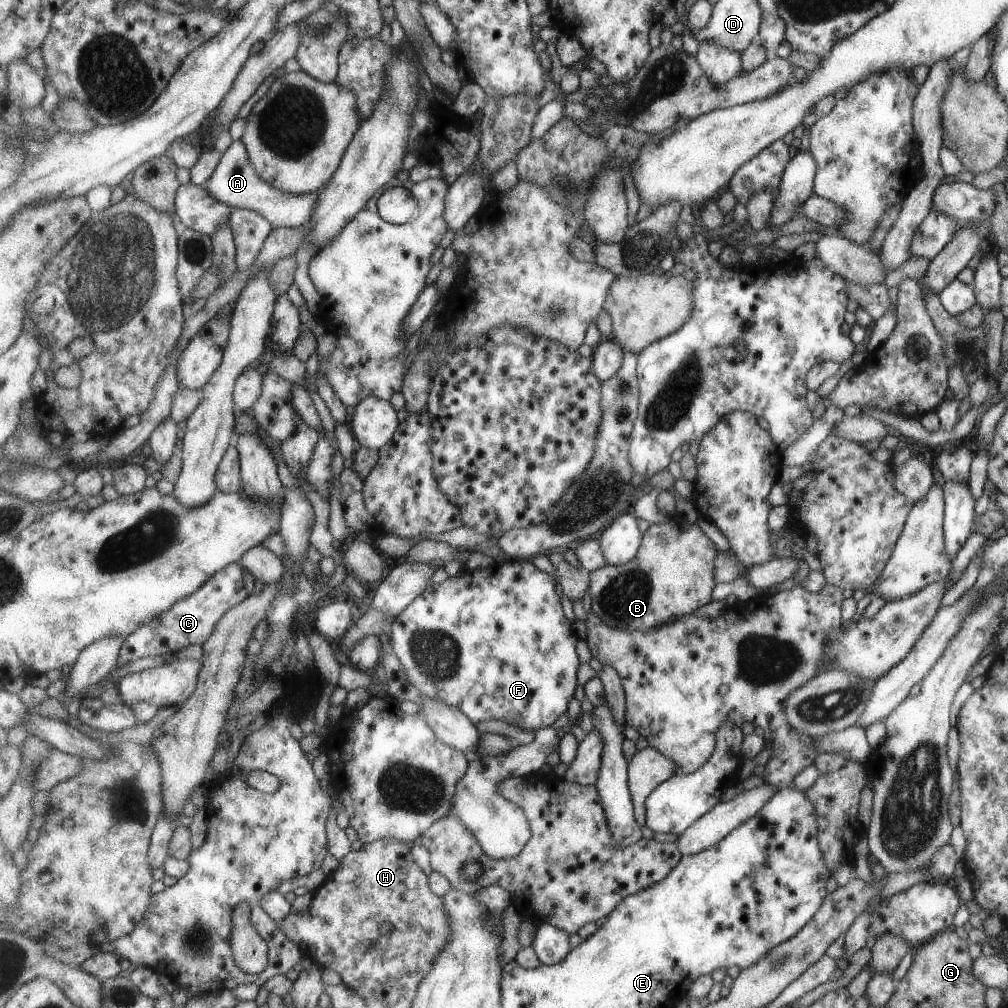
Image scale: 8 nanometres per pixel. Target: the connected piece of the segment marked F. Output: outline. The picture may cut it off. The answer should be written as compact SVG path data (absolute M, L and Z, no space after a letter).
M508 559L507 563L490 565L486 568L466 570L462 575L448 577L435 586L428 586L403 612L400 612L391 628L391 638L395 654L398 656L403 669L406 670L409 682L423 696L442 700L451 706L460 708L469 718L480 727L488 720L502 720L521 727L524 731L535 731L551 725L558 726L564 720L571 698L577 690L577 670L583 666L577 654L579 636L571 628L569 618L561 606L561 592L555 576L541 572L531 562Z

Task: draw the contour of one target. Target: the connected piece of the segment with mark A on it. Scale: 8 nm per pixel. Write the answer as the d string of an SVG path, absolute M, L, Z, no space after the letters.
M232 141L223 153L213 176L203 185L218 201L232 207L249 209L262 214L274 228L301 227L314 216L324 188L305 194L293 194L268 183L256 170L250 159L247 144Z

